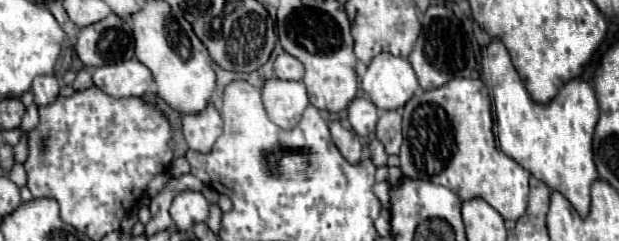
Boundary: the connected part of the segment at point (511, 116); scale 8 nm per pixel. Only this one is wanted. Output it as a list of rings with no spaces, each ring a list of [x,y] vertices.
[[[492,40],[490,46],[482,50],[482,82],[492,100],[492,132],[496,146],[534,178],[544,180],[548,188],[564,194],[582,218],[588,216],[590,186],[600,178],[592,154],[592,134],[600,112],[590,84],[578,78],[570,80],[550,104],[536,104],[530,100],[510,62],[510,54],[500,40]]]

